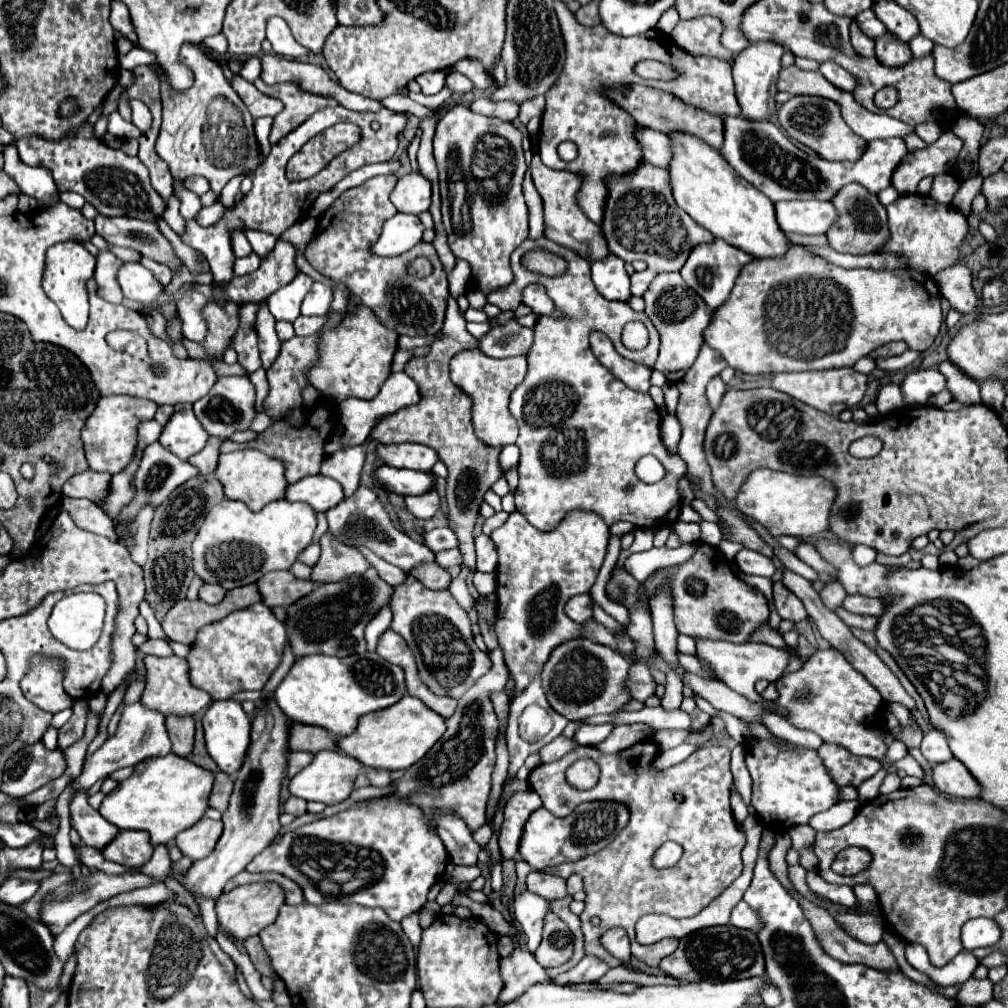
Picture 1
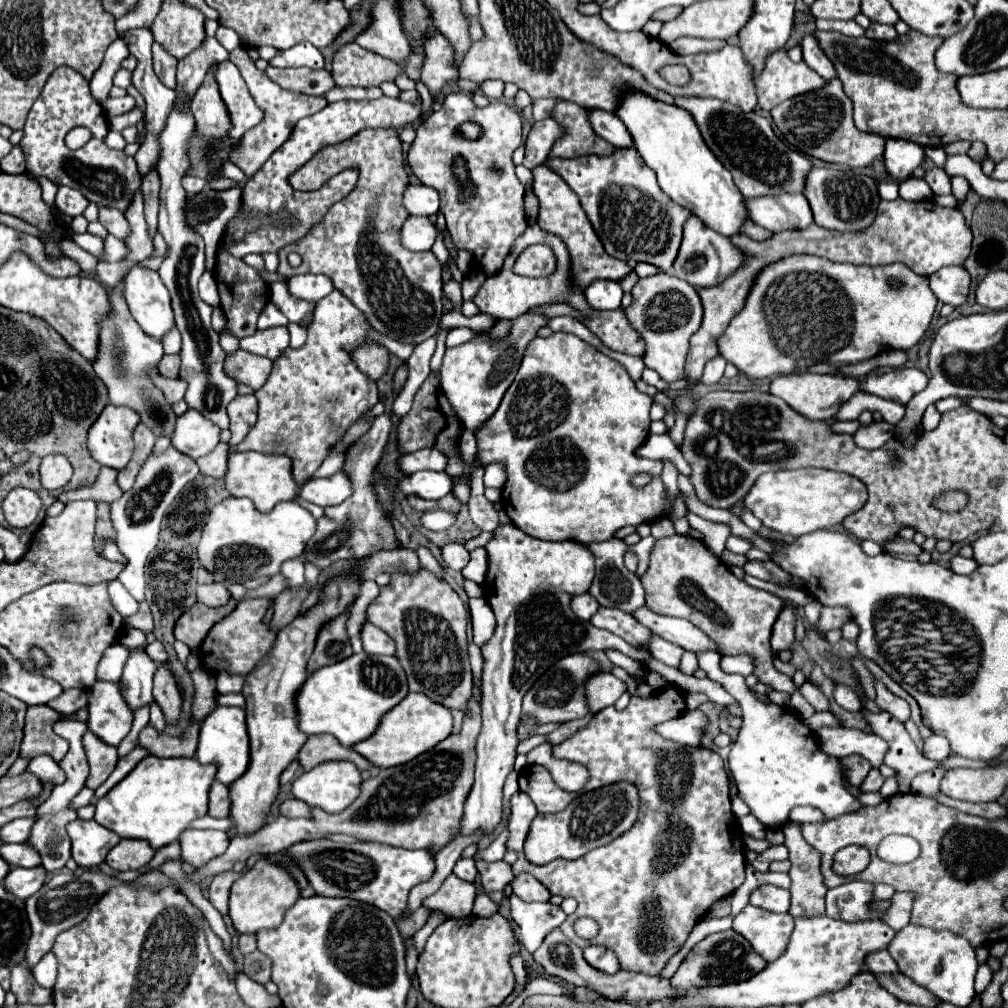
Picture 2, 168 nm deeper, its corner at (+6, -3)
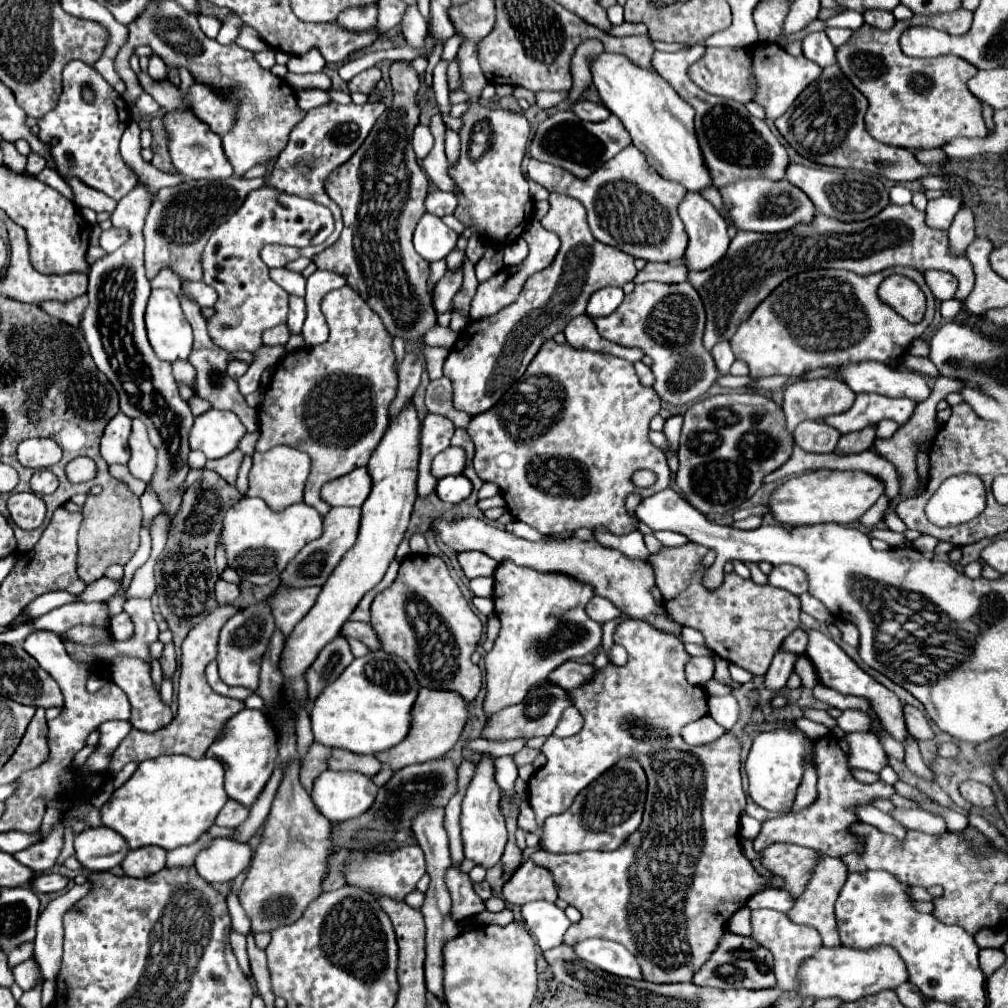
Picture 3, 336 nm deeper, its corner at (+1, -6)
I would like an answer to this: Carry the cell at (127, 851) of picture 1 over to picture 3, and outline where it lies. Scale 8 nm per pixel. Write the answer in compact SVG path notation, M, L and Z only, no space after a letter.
M141 847L141 849L129 851L121 867L129 877L149 877L165 869L165 855L167 851L161 847Z

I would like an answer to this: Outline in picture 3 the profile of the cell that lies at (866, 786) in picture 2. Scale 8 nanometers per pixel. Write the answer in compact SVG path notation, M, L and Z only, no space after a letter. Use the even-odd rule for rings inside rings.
M829 733L821 739L815 741L813 747L813 759L817 761L817 773L819 773L819 781L817 781L817 799L805 807L803 811L797 813L785 813L773 819L767 819L763 823L761 833L755 839L755 851L759 853L765 845L771 843L795 843L795 845L805 845L811 849L821 851L827 857L843 857L851 851L861 853L863 851L863 843L861 839L853 837L849 833L851 825L845 825L845 809L855 809L857 805L869 805L873 799L889 799L895 793L893 785L887 785L883 781L877 781L873 785L865 785L859 783L853 773L845 767L845 755L839 747L839 739ZM795 839L795 841L789 841Z

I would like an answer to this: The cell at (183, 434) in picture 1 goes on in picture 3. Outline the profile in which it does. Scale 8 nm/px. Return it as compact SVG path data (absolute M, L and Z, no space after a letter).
M209 409L207 413L195 417L189 445L191 449L201 449L207 459L219 459L235 451L245 433L245 425L233 411Z

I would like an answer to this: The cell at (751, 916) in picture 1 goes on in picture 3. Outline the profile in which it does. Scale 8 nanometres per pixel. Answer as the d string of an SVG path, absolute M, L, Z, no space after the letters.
M757 909L751 915L751 925L753 925L753 939L767 947L773 957L775 957L775 975L777 975L777 987L783 991L797 991L799 987L799 967L805 959L813 957L817 949L821 947L821 935L817 933L815 927L809 925L799 925L793 923L785 913L781 911L771 911L771 909Z

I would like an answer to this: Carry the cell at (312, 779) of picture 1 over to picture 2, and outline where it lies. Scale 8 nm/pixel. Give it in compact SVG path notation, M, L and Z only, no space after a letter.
M328 760L304 772L300 778L296 778L292 782L292 794L294 798L306 802L308 806L318 806L326 812L336 814L356 800L356 796L360 794L360 782L362 778L360 778L360 770L356 768L356 764L348 760Z

